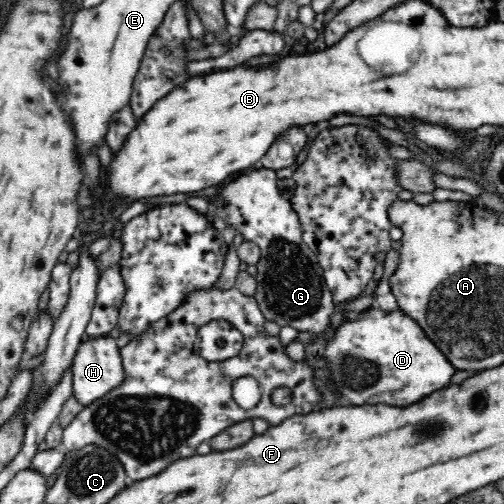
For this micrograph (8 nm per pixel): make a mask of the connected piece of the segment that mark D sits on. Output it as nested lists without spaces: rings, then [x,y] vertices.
[[[375,304],[358,314],[355,320],[344,321],[326,341],[322,357],[328,368],[328,381],[334,385],[332,395],[344,398],[349,404],[388,404],[408,406],[420,398],[432,394],[450,384],[456,369],[444,358],[444,354],[430,342],[422,328],[401,311],[386,313]]]

